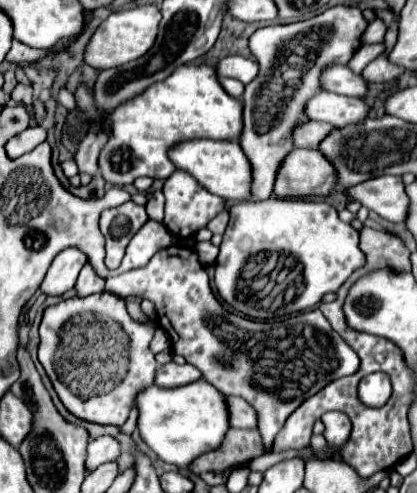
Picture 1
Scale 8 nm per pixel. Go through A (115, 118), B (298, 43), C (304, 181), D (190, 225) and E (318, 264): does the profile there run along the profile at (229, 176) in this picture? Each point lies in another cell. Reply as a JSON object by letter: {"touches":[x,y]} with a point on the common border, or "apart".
{"A":{"touches":[195,139]},"B":{"touches":[250,167]},"C":"apart","D":{"touches":[200,184]},"E":{"touches":[243,200]}}

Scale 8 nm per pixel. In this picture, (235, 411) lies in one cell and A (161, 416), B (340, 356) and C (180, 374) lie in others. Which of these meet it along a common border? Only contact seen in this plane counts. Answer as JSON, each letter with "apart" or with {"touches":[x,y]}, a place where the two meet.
{"A":{"touches":[227,411]},"B":{"touches":[248,404]},"C":"apart"}

